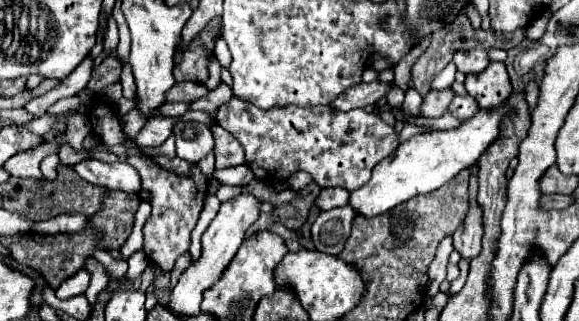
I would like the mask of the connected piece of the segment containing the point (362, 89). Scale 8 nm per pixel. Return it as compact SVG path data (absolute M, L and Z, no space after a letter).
M371 82L371 84L357 84L349 90L345 90L345 94L339 94L333 104L329 104L329 108L333 110L341 110L341 112L349 112L353 108L365 108L369 104L375 104L381 96L385 96L389 92L389 84L383 82Z

